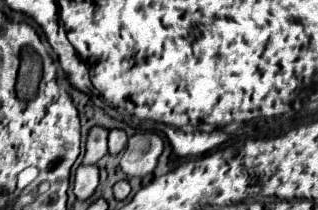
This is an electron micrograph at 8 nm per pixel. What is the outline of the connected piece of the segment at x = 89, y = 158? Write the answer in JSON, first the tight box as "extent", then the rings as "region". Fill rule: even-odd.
{"extent":[83,126,107,164],"region":[[[99,126],[91,128],[83,164],[97,164],[105,154],[107,154],[107,130],[99,128]]]}

